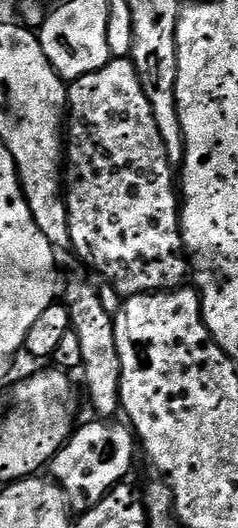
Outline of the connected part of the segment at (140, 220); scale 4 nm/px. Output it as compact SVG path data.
M111 58L104 69L96 73L88 73L84 77L73 80L68 87L68 134L64 139L64 198L66 211L69 213L70 244L79 255L94 263L94 267L106 278L105 282L121 297L132 295L149 295L151 291L176 291L188 279L188 263L184 258L182 232L180 230L180 195L176 190L176 169L168 161L168 151L164 149L164 137L160 137L160 128L156 125L156 117L152 117L152 105L148 105L148 97L144 97L144 85L140 85L140 77L134 68L133 59Z

